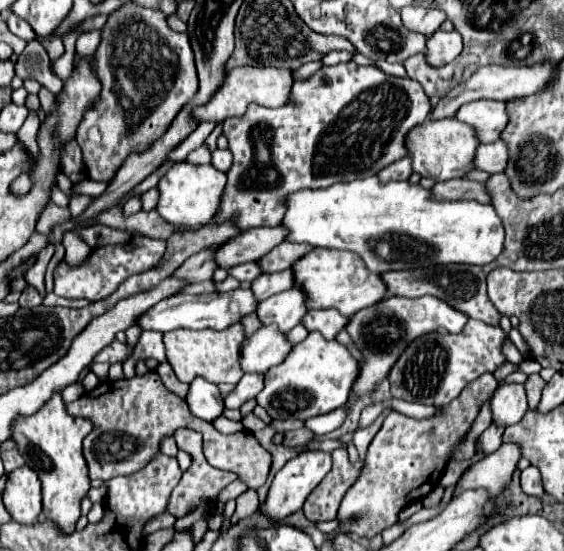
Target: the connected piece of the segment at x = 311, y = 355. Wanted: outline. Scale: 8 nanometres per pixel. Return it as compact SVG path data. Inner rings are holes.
M313 331L305 341L289 351L285 361L265 373L265 387L257 395L257 405L261 405L273 419L293 417L305 421L309 417L329 413L347 403L357 369L359 365L355 357L341 343L335 339L327 341L319 331Z

